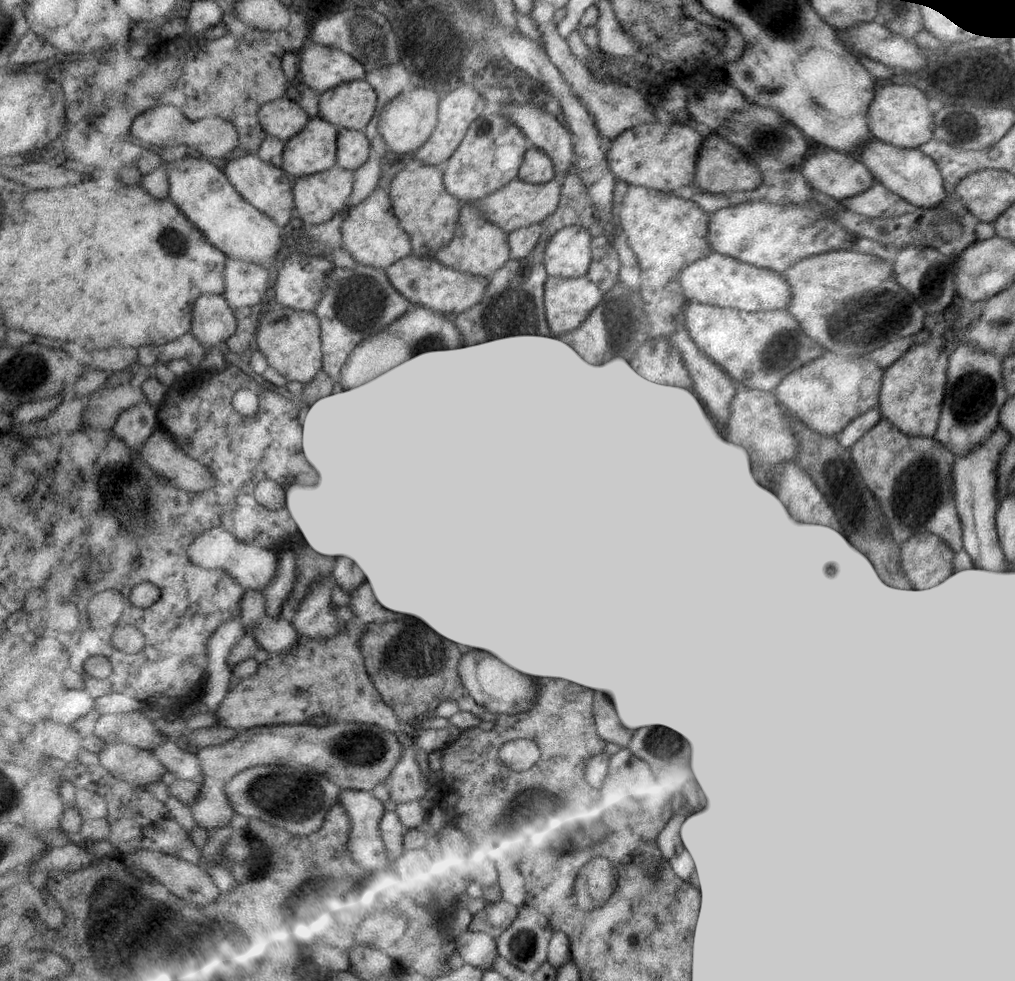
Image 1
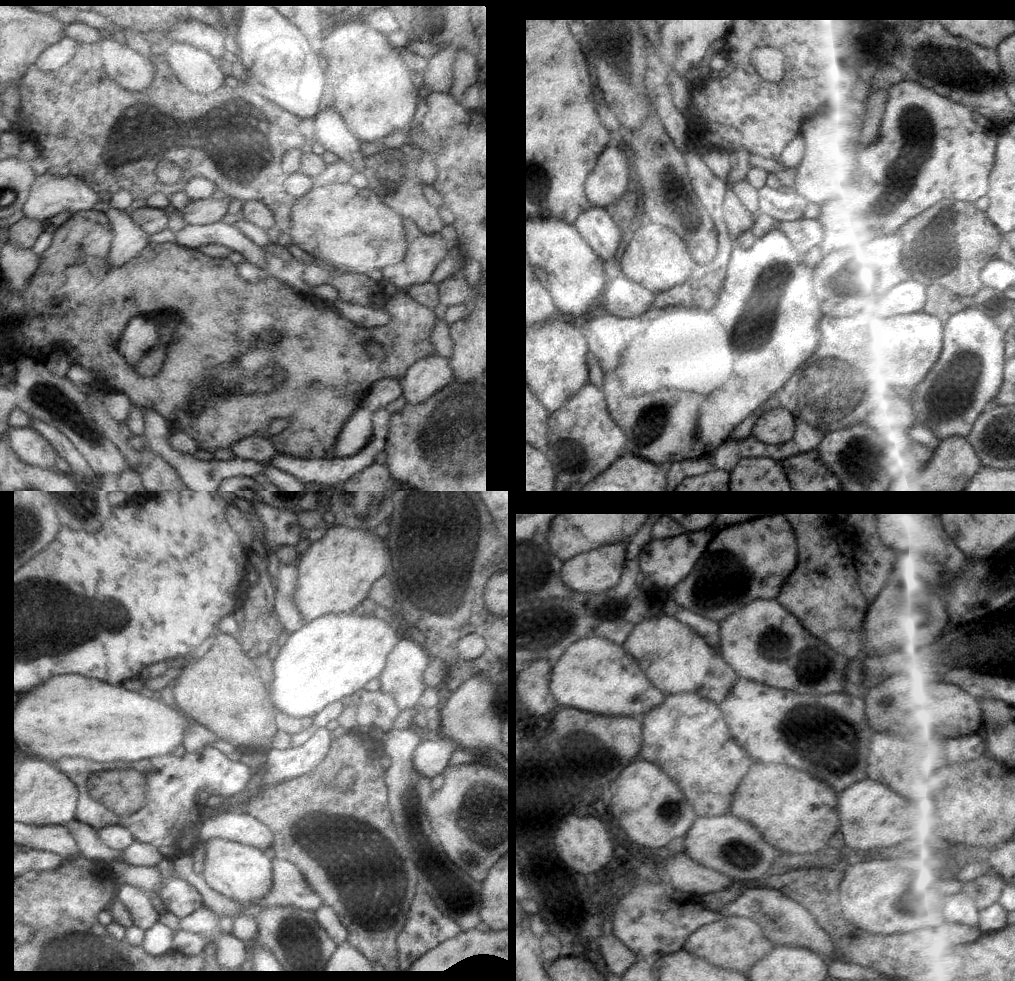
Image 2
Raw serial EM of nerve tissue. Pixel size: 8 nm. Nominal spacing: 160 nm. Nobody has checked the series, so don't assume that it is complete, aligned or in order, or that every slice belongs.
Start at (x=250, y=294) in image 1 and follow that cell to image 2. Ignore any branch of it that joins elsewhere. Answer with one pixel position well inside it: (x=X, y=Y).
(x=597, y=228)

